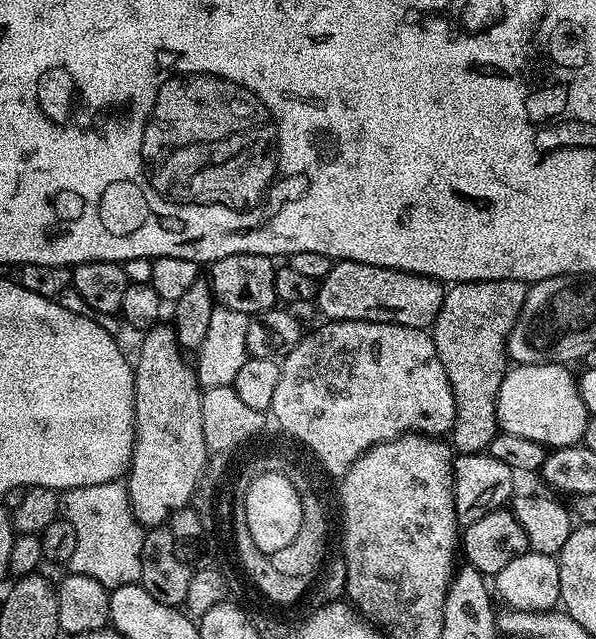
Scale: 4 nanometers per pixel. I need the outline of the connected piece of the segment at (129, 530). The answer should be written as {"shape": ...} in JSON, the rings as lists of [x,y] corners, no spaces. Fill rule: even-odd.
{"shape":[[[112,482],[66,489],[61,496],[61,516],[69,522],[69,526],[73,526],[73,530],[77,530],[77,550],[73,550],[73,558],[69,565],[71,572],[97,578],[97,582],[101,582],[108,590],[139,583],[145,528],[131,509],[131,495],[127,492],[126,483]]]}

